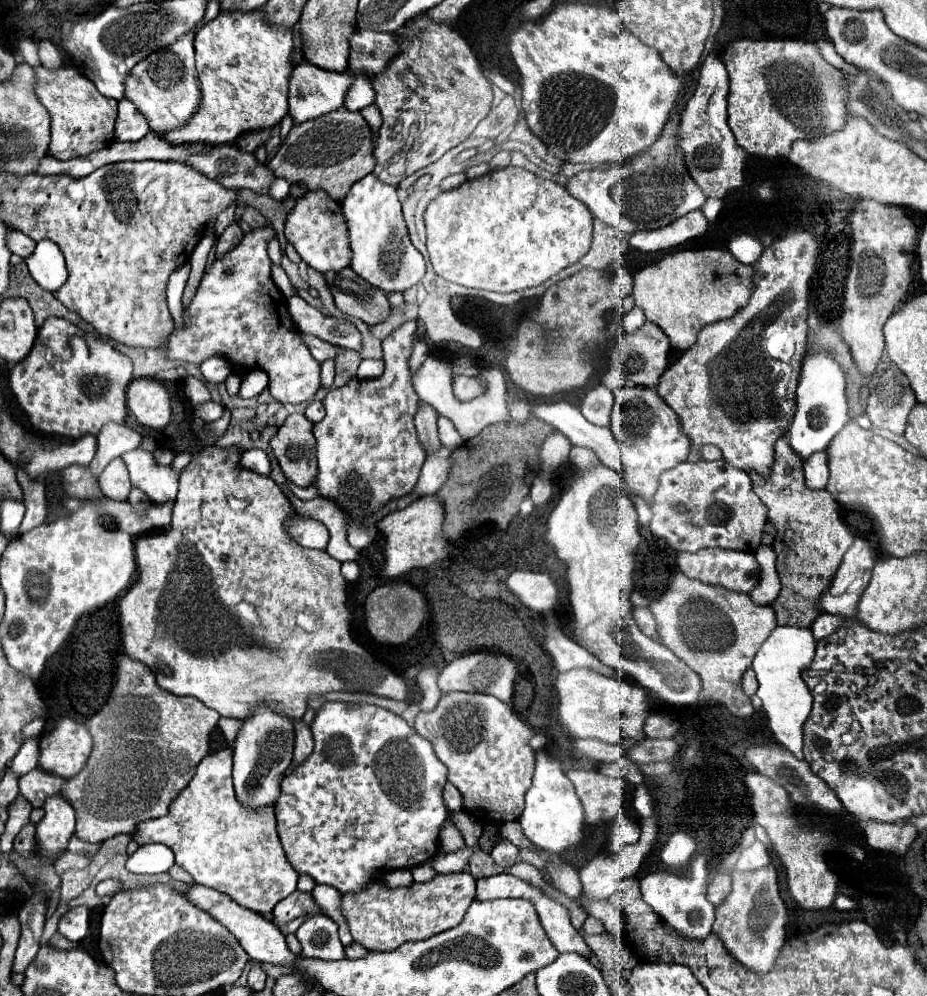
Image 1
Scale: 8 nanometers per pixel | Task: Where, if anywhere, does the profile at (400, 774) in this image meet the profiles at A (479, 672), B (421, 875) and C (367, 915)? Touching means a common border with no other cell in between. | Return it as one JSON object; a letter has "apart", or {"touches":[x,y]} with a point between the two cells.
{"A":"apart","B":{"touches":[421,863]},"C":{"touches":[358,889]}}

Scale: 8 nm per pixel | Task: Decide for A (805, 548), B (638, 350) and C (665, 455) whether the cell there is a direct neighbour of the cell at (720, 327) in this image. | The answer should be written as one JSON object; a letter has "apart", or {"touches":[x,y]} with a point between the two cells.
{"A":{"touches":[773,459]},"B":{"touches":[662,373]},"C":{"touches":[676,416]}}

